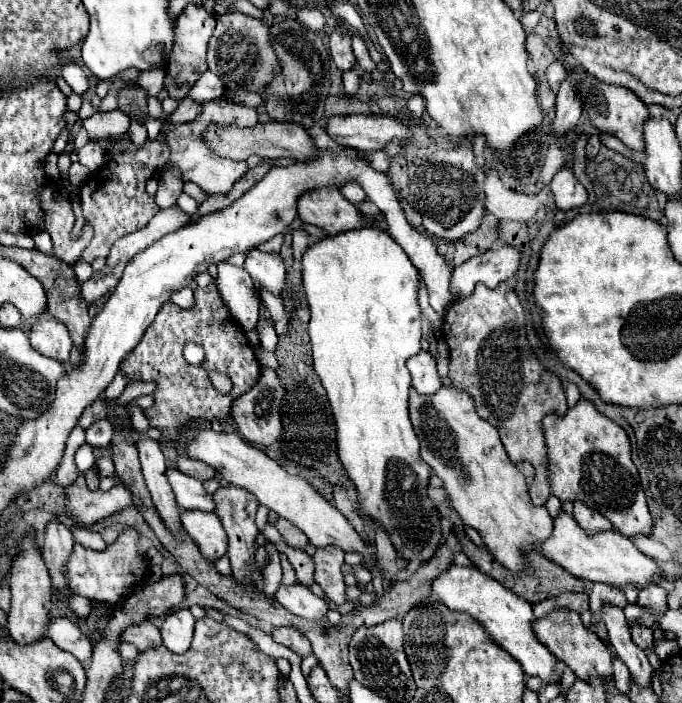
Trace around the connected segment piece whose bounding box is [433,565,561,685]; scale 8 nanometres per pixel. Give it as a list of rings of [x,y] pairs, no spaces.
[[[451,565],[445,573],[441,573],[433,581],[433,593],[451,609],[459,613],[467,613],[475,617],[487,633],[509,653],[513,655],[527,677],[539,677],[543,683],[557,683],[561,685],[561,677],[557,671],[557,659],[555,655],[537,639],[533,631],[533,609],[531,605],[515,595],[513,591],[505,589],[501,583],[495,579],[489,579],[489,575],[481,573],[479,569],[473,567],[461,567],[461,565]]]

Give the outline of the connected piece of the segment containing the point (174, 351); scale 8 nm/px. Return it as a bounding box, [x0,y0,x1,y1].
[121,281,261,441]

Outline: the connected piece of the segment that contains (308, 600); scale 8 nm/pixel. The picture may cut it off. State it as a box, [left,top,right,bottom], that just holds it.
[275,585,329,621]

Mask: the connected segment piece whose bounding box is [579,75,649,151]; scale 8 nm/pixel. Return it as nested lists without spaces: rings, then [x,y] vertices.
[[[585,75],[583,81],[579,83],[579,93],[585,103],[585,111],[597,129],[607,131],[609,135],[617,135],[629,149],[645,151],[643,125],[649,119],[649,111],[647,105],[633,91],[627,91],[625,87],[605,85],[597,81],[593,75]]]

